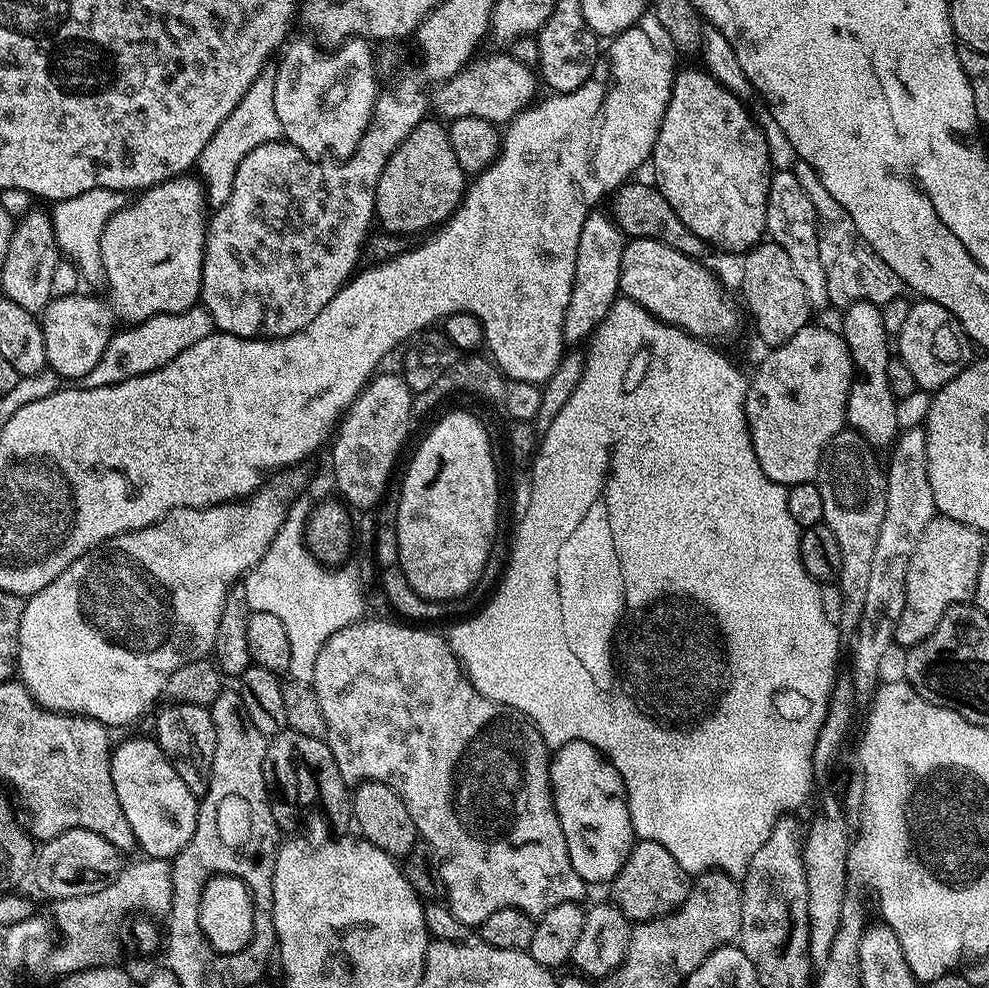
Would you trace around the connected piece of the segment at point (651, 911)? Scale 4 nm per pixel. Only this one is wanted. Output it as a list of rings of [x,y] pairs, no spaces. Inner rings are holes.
[[[637,839],[622,870],[618,870],[618,874],[610,882],[610,900],[622,910],[622,914],[629,921],[657,920],[660,916],[675,912],[688,901],[688,891],[692,889],[693,883],[693,877],[686,870],[682,870],[682,866],[678,866],[674,854],[670,854],[666,846]]]

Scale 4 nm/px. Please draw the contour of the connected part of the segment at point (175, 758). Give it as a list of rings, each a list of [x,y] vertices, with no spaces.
[[[172,702],[156,716],[154,739],[168,756],[168,760],[178,770],[178,778],[197,798],[208,789],[208,777],[212,774],[214,750],[216,749],[216,731],[211,711],[202,704],[181,704]]]

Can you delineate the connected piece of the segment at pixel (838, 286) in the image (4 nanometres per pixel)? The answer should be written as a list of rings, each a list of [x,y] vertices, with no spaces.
[[[797,159],[795,161],[794,171],[798,182],[802,182],[802,190],[806,190],[810,202],[814,202],[816,218],[820,225],[818,230],[818,255],[822,258],[822,270],[826,270],[826,294],[828,303],[834,309],[843,310],[859,300],[869,300],[870,303],[877,306],[883,306],[890,302],[895,296],[901,295],[902,285],[898,274],[882,262],[878,253],[870,247],[860,236],[860,231],[854,226],[850,214],[822,186],[822,178],[806,163],[805,160]]]

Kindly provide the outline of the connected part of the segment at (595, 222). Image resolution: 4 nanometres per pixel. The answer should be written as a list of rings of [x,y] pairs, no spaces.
[[[589,211],[586,222],[582,222],[582,234],[578,234],[574,282],[564,319],[564,343],[568,346],[579,345],[579,340],[587,341],[604,321],[606,314],[610,314],[610,306],[614,306],[621,295],[620,271],[626,237],[611,215],[607,211],[600,211]]]

